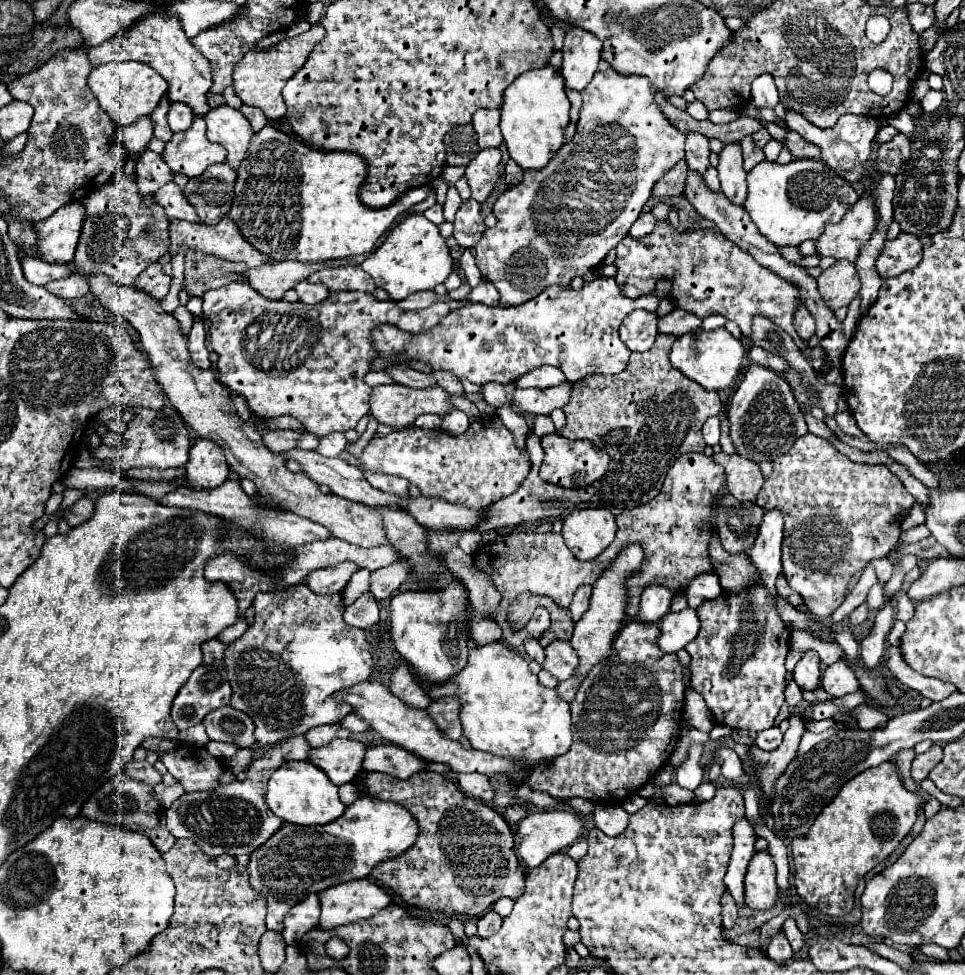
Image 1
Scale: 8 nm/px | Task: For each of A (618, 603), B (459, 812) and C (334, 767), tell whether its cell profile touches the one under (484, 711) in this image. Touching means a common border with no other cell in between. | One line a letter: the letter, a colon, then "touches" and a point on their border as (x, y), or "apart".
A: touches (560, 697)
B: apart
C: apart

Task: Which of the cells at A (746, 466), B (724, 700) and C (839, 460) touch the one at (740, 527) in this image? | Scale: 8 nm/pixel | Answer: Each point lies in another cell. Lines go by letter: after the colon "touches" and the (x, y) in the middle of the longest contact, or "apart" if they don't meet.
A: touches (737, 498)
B: touches (758, 532)
C: touches (760, 505)

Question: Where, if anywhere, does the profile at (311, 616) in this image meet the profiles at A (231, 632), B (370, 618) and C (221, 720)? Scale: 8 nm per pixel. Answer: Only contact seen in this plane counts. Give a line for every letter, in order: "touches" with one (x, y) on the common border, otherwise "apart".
A: touches (238, 637)
B: touches (349, 624)
C: touches (250, 718)

